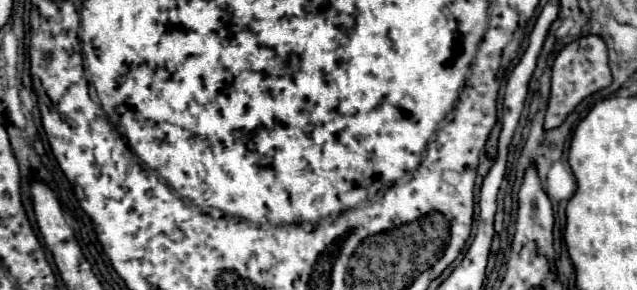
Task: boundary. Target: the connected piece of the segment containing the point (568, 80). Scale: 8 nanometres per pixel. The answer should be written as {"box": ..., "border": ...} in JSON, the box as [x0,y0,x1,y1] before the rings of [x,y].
{"box":[545,35,611,129],"border":[[[587,35],[573,43],[569,43],[553,63],[553,75],[551,75],[551,97],[545,117],[545,129],[559,127],[565,117],[579,105],[585,97],[591,93],[611,85],[611,71],[607,65],[607,45],[599,35]]]}

